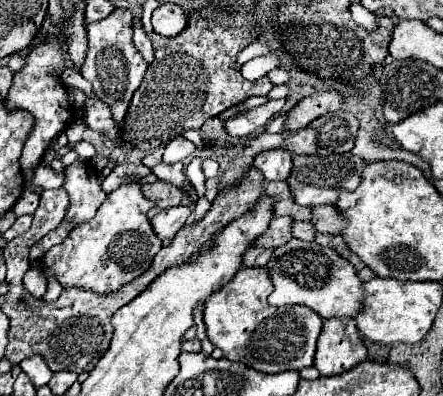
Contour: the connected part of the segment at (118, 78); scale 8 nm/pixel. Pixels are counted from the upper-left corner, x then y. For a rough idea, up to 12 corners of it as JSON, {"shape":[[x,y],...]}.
{"shape":[[132,14],[88,26],[82,76],[124,122],[148,66]]}

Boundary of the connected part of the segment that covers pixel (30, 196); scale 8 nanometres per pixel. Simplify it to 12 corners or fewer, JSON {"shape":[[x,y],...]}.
{"shape":[[25,189],[13,207],[17,217],[34,214],[40,196]]}

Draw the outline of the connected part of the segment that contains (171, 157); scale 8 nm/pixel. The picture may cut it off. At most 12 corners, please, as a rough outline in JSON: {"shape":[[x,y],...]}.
{"shape":[[182,136],[172,138],[162,160],[168,164],[186,160],[196,146]]}

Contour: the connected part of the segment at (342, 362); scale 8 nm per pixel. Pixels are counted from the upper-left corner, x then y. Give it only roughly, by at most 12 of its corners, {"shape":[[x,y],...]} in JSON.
{"shape":[[326,318],[314,366],[342,374],[368,358],[352,318]]}

